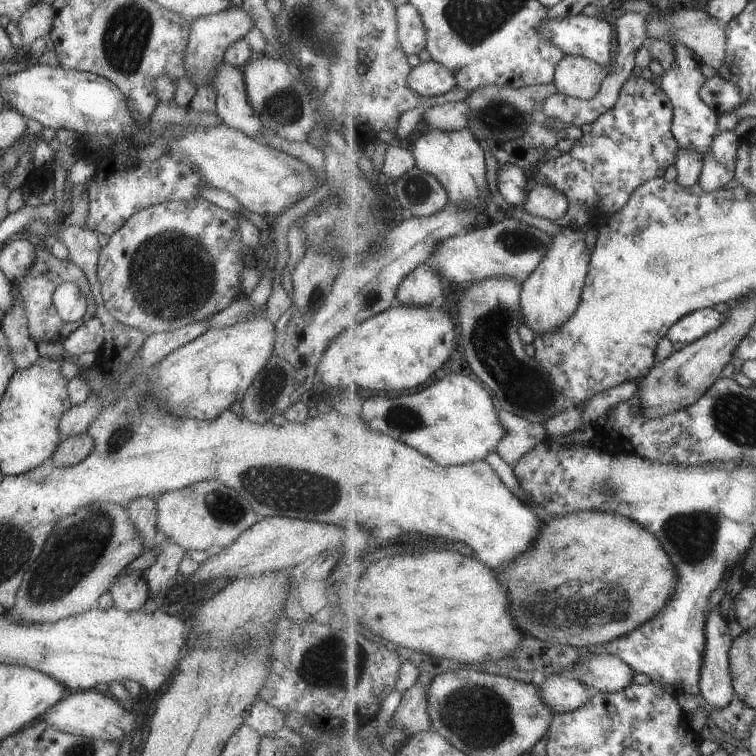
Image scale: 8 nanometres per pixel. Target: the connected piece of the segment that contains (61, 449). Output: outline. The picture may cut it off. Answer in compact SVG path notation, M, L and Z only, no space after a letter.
M85 432L83 434L70 435L61 441L55 448L50 459L52 466L67 468L84 460L94 448L94 441Z

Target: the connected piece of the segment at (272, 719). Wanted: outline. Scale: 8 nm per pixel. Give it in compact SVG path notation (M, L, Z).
M256 697L251 702L244 723L256 731L259 738L275 736L284 727L284 716L275 706Z

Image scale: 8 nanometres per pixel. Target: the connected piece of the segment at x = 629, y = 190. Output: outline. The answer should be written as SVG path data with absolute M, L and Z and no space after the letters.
M631 76L628 79L628 82L623 86L623 89L620 93L620 98L614 108L611 108L606 114L599 116L595 122L592 124L585 124L581 127L582 137L577 141L575 147L571 152L561 153L559 158L547 161L543 160L541 164L534 170L533 173L530 173L530 178L533 178L535 183L538 184L547 184L547 186L555 186L557 190L561 190L563 194L570 199L571 204L586 204L590 209L593 210L594 214L605 214L607 217L615 215L615 212L619 213L619 210L623 209L623 206L627 205L627 202L630 202L631 196L635 193L635 190L639 189L639 186L645 184L645 182L650 182L658 177L665 177L665 172L669 166L677 163L678 153L679 153L679 142L675 137L672 127L674 126L674 103L671 101L671 98L668 98L661 88L661 83L659 82L650 82L645 80L646 78L636 78Z

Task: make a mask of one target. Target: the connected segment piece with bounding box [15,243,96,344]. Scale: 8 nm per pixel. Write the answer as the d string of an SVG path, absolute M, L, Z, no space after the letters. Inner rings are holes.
M37 243L35 262L31 262L31 268L27 270L27 274L23 274L23 278L17 278L15 284L17 284L17 290L19 290L21 304L23 304L23 314L25 314L25 318L27 318L28 334L35 344L40 342L59 342L63 340L63 338L67 338L73 330L79 328L83 322L90 320L96 314L95 302L90 292L89 282L79 269L79 266L76 266L67 259L58 260L51 253L47 252L40 243ZM61 282L75 284L85 296L87 303L86 312L77 321L63 322L63 320L59 318L55 306L53 306L52 295Z

